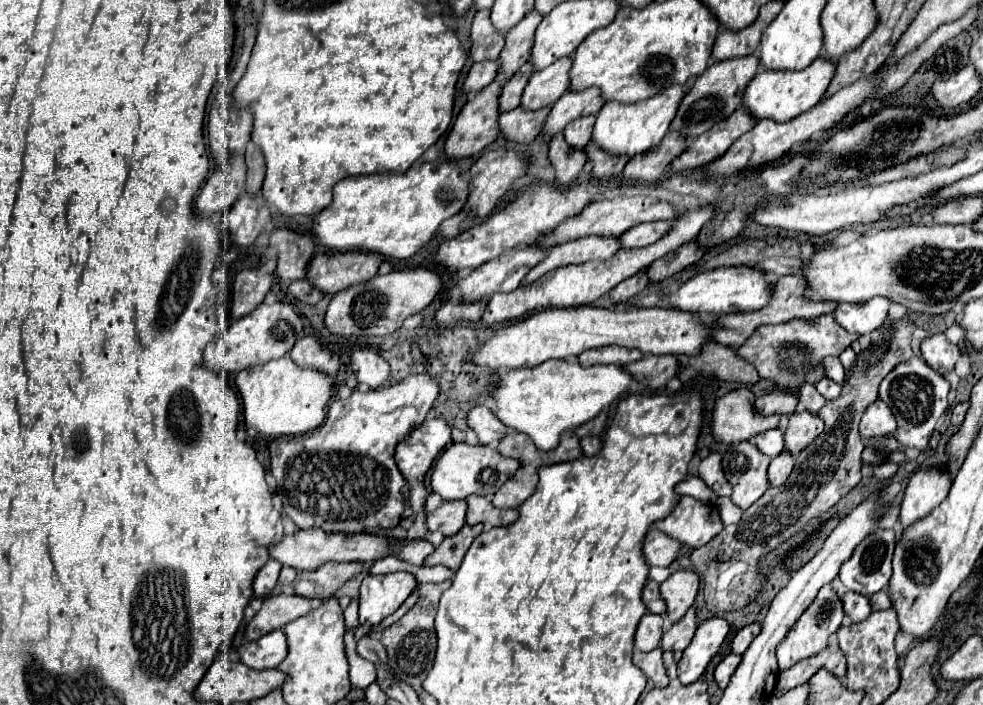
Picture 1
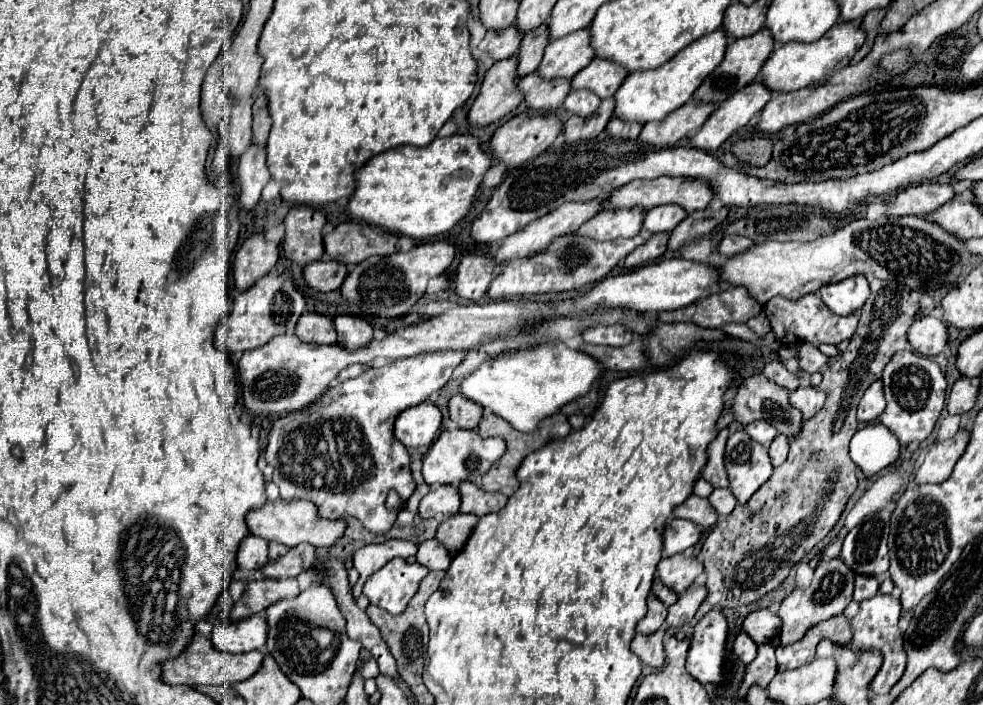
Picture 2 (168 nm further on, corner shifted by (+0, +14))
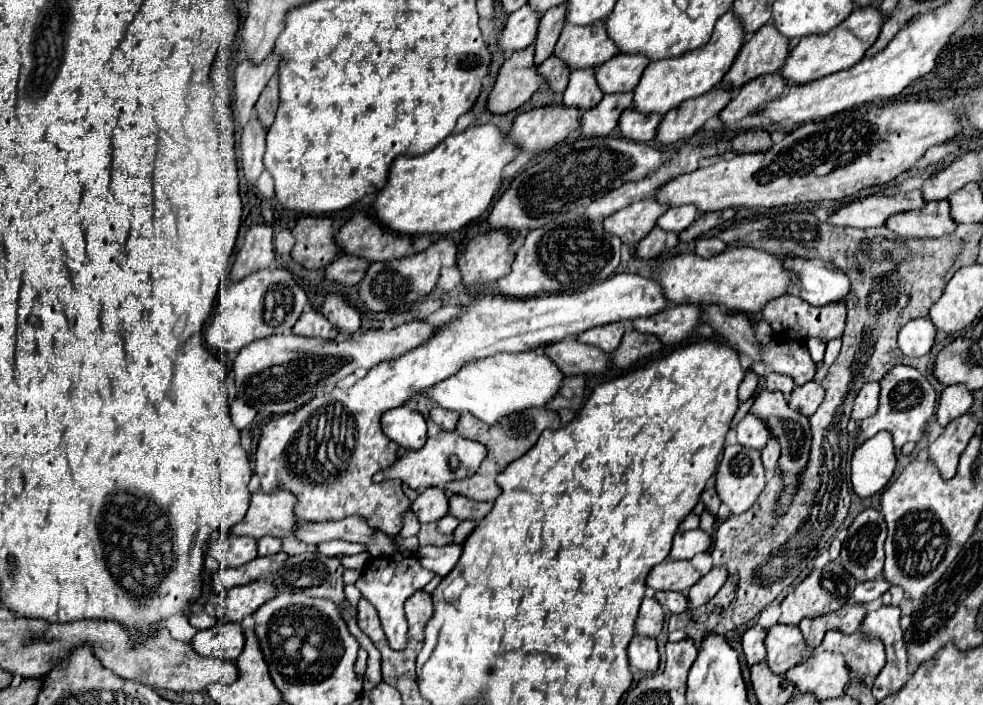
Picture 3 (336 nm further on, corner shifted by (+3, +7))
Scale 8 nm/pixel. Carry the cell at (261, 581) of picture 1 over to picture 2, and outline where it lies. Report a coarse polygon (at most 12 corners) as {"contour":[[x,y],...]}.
{"contour":[[250,534],[240,544],[240,570],[262,570],[268,542]]}

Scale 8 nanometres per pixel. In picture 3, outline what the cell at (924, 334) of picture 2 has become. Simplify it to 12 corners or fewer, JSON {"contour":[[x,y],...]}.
{"contour":[[929,319],[909,321],[897,337],[907,357],[927,355],[935,343]]}

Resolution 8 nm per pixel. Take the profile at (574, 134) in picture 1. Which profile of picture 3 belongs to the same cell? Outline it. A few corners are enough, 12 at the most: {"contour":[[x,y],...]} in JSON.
{"contour":[[595,67],[571,71],[567,107],[587,111],[603,97]]}

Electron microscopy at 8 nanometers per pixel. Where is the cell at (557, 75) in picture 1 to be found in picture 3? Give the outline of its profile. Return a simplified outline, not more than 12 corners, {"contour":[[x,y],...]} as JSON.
{"contour":[[603,21],[565,25],[555,55],[571,69],[617,53]]}

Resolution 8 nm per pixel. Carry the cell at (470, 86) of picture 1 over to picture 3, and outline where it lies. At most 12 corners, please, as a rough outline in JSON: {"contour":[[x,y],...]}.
{"contour":[[523,5],[499,37],[509,55],[535,41],[541,13]]}

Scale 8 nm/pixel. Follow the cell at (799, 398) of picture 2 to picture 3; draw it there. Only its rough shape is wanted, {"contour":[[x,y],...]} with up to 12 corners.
{"contour":[[819,383],[793,389],[789,407],[809,417],[821,405],[825,389]]}

